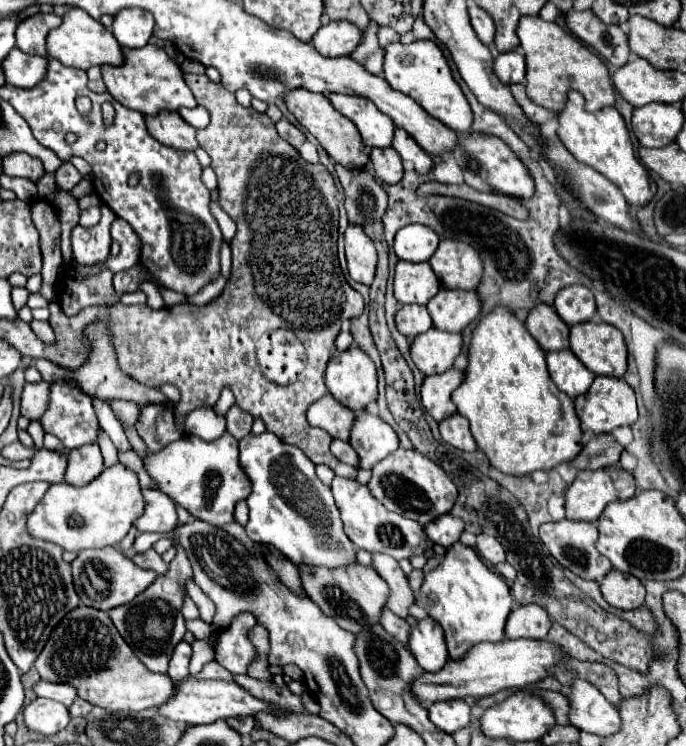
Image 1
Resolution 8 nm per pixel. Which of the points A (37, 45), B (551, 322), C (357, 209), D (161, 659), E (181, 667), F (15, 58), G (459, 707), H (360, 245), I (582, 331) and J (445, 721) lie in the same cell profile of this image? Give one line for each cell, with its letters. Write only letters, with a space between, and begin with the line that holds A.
A
B
C
D
E
F
G J
H
I

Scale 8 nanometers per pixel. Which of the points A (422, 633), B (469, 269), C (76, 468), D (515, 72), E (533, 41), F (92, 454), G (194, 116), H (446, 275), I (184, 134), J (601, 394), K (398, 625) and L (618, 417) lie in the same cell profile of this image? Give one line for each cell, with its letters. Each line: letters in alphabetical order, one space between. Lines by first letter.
A
B H
C F
D
E
G
I
J L
K

